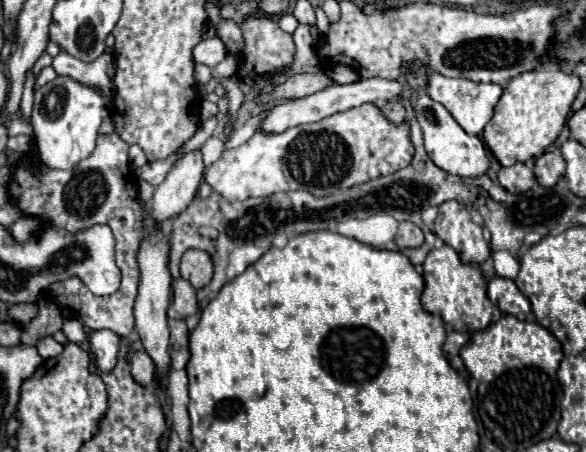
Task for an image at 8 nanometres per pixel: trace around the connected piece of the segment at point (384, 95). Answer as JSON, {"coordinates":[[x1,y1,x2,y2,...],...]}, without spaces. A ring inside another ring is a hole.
{"coordinates":[[369,78,369,80,359,80,355,84,347,84,347,86,329,86,313,96,305,96,301,100,289,100,289,102,279,102,275,104,269,114,261,120,259,124,259,130,265,132,265,134,281,134,285,132,287,128,293,128,293,126,299,126,299,124,309,124,309,122,317,122,325,116,331,116,335,112,343,112,343,110,349,110,349,108,355,108,355,106,361,106,365,102,371,102,371,104,383,104,383,102,391,102,395,100,397,96,403,94,403,84,397,82,397,80,385,80,385,78]]}

